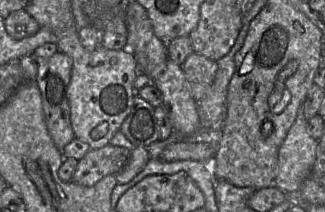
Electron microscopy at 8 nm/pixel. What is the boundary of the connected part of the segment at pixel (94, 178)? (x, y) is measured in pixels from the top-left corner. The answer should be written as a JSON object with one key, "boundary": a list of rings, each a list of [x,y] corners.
{"boundary":[[[108,144],[99,149],[90,149],[78,161],[72,182],[93,186],[103,177],[116,175],[130,158],[131,151],[121,146]]]}

